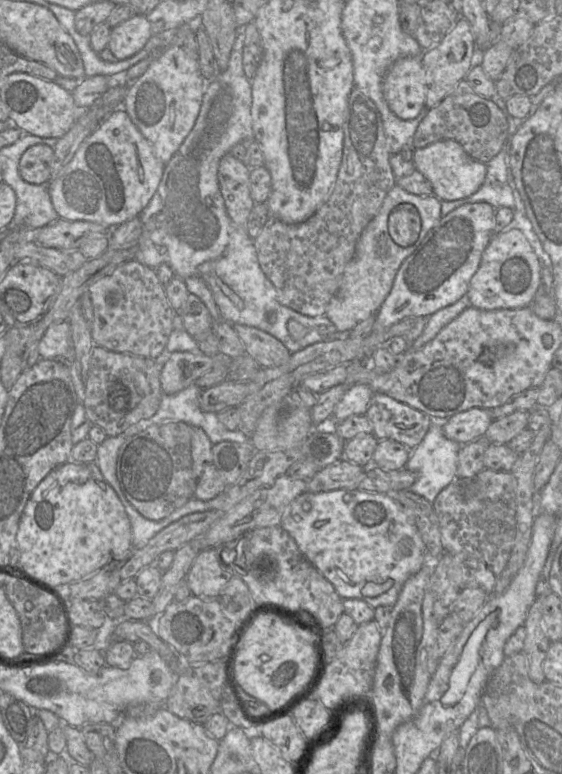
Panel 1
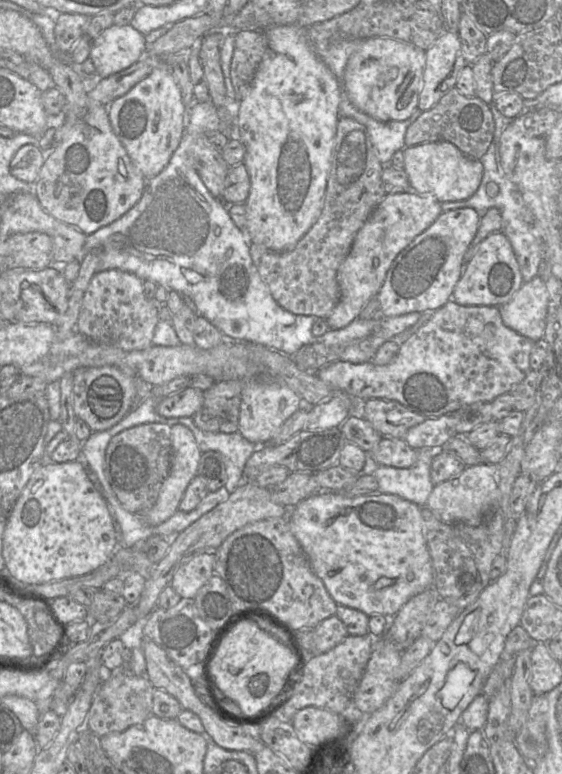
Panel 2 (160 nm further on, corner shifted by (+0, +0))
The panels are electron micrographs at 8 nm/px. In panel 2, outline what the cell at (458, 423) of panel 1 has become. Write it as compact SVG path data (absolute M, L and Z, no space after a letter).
M449 415L427 418L423 423L410 428L404 437L405 442L415 450L424 447L444 445L450 438L457 435L452 428Z

